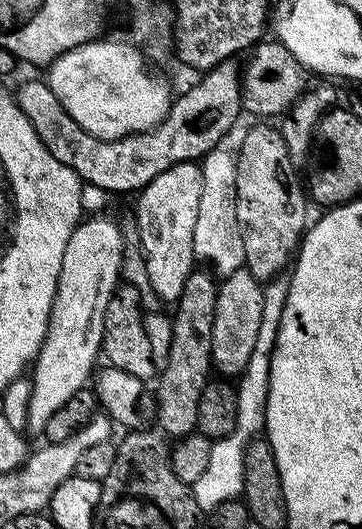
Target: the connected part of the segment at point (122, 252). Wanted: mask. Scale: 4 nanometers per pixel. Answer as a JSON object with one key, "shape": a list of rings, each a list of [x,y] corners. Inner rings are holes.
{"shape":[[[93,214],[82,219],[71,238],[67,238],[67,250],[63,250],[63,266],[59,270],[57,293],[51,306],[47,334],[43,338],[37,359],[31,365],[33,389],[27,425],[30,433],[44,433],[51,414],[55,414],[55,410],[59,410],[59,406],[63,406],[71,394],[82,391],[98,367],[97,356],[99,360],[102,355],[107,302],[111,302],[113,292],[122,279],[127,255],[125,236],[121,233],[120,226],[105,215]]]}

